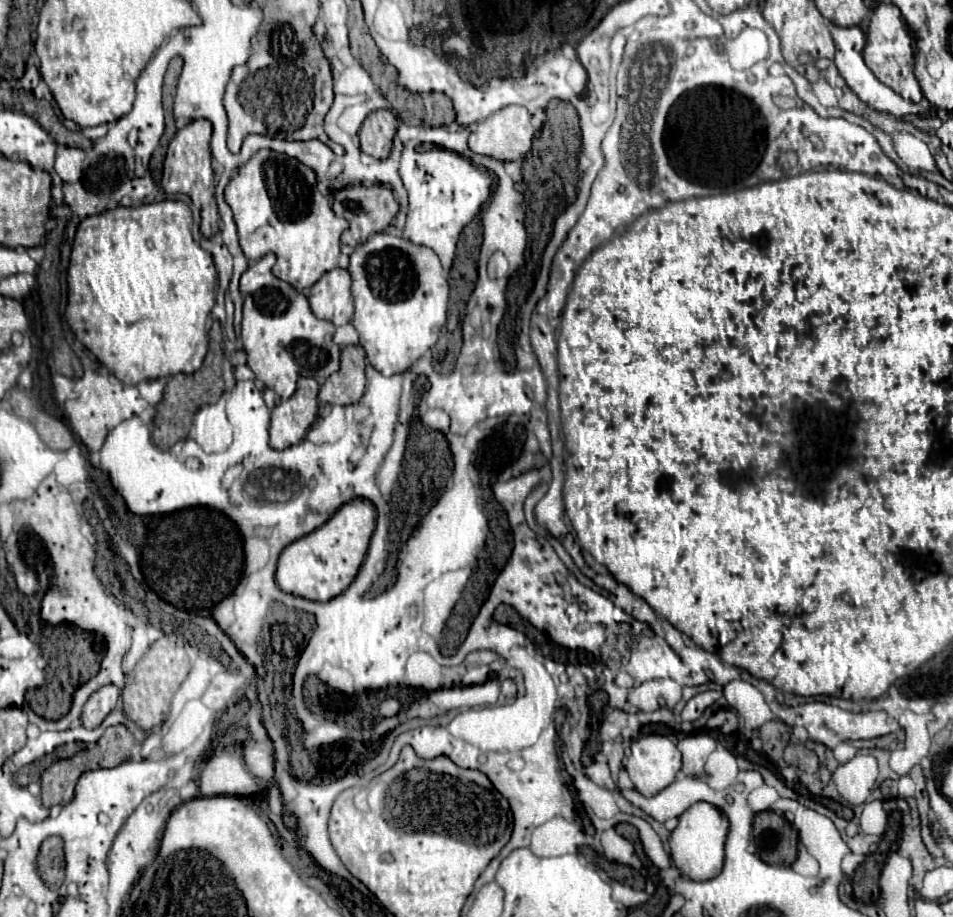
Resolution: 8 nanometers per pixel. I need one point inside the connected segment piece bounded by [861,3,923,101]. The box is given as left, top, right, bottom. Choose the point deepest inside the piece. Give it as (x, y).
(888, 53)

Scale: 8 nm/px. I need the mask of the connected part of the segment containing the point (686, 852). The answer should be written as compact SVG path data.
M705 801L691 805L679 817L679 825L671 831L671 837L669 837L671 859L675 867L693 881L709 881L717 877L723 869L727 833L729 833L729 821L715 805L705 803Z

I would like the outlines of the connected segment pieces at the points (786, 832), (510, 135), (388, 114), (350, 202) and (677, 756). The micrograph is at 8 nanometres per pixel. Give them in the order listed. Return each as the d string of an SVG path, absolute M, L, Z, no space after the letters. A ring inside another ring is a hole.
M775 811L755 815L753 841L757 853L769 865L791 865L797 859L799 835L793 825Z
M507 105L473 127L469 135L469 149L473 153L499 157L499 161L513 161L513 159L521 159L527 151L531 151L533 135L535 135L535 127L531 125L531 113L521 105Z
M379 109L367 115L359 129L361 139L361 151L375 157L375 159L387 159L391 155L393 137L397 133L399 121L389 109Z
M383 185L351 187L335 193L333 211L341 213L349 223L361 231L361 241L373 233L385 231L399 211L391 189Z
M665 735L641 736L631 745L625 769L639 793L659 793L675 781L681 769L681 753Z

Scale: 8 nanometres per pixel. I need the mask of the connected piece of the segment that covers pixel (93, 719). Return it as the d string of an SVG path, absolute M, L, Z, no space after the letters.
M105 685L97 689L83 707L83 713L81 713L83 725L87 729L95 729L97 725L101 725L101 721L117 707L119 695L121 695L121 689L115 685Z

